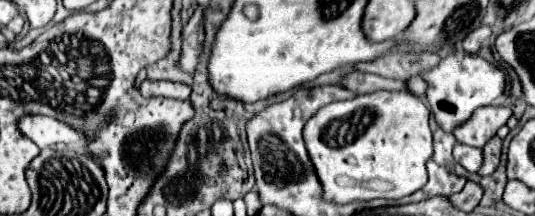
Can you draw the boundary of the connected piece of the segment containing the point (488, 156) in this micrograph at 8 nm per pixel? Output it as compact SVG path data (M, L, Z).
M494 137L488 145L484 145L484 165L478 171L480 175L492 175L500 163L500 155L502 155L502 139Z

